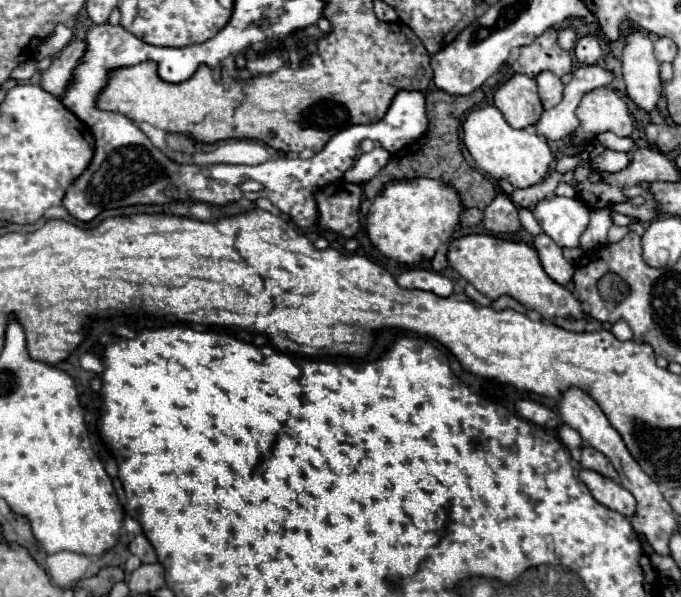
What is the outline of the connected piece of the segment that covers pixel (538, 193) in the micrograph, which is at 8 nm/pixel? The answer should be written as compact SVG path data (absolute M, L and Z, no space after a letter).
M551 170L551 174L543 182L535 184L535 186L529 186L529 188L523 188L523 190L515 190L511 200L517 208L529 208L531 210L537 202L553 196L553 192L555 192L555 188L561 180L563 180L563 172Z

